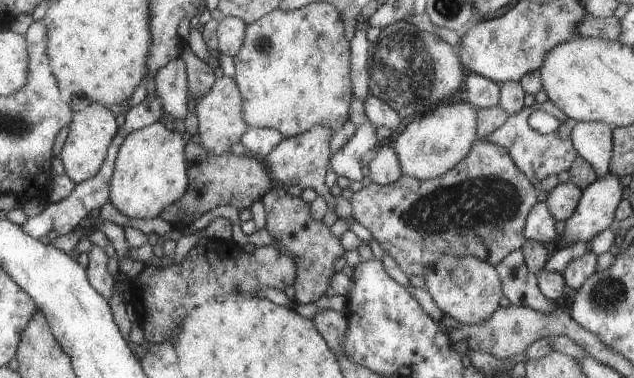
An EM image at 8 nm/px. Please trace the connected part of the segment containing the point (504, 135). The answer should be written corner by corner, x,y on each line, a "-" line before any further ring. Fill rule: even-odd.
548,99
542,103
535,102
529,107
523,106
517,113
509,114
507,119
495,131
482,137
481,140
507,148
516,166
536,185
548,175
557,175
560,171
568,171
569,166
578,156
571,140
571,131
575,127
576,122
576,120
566,116
556,104
-
538,109
545,111
545,113
548,113
551,117
555,117
559,121
560,125
556,131
553,131
553,133
539,134
529,127
527,117

